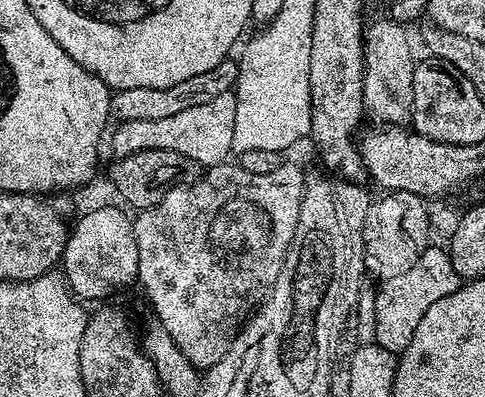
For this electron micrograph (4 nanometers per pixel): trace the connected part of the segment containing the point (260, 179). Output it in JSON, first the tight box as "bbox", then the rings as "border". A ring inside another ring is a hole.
{"bbox":[134,162,304,370],"border":[[[235,162],[212,164],[198,180],[169,190],[169,194],[165,194],[165,198],[161,198],[161,202],[157,202],[152,208],[142,209],[134,217],[138,261],[140,263],[138,283],[140,285],[143,283],[143,292],[147,295],[152,310],[155,311],[154,319],[166,330],[169,338],[173,338],[173,342],[177,342],[181,354],[185,354],[185,358],[189,358],[189,362],[194,368],[206,370],[212,368],[217,362],[221,362],[221,358],[225,358],[229,346],[233,346],[239,329],[271,293],[271,287],[277,282],[277,274],[281,274],[283,260],[287,257],[287,251],[297,230],[304,179],[304,169],[301,170],[297,165],[290,164],[290,162],[279,164],[277,170],[272,170],[269,174],[249,174],[249,170],[240,168]]]}

